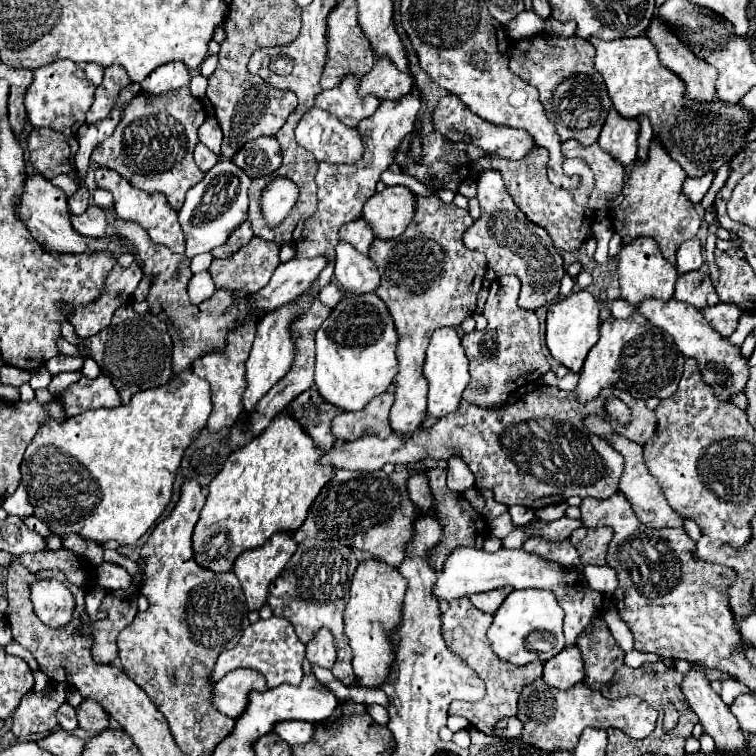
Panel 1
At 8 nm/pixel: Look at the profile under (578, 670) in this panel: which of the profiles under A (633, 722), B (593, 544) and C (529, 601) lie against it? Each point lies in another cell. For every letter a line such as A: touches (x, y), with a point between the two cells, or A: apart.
A: touches (559, 688)
B: apart
C: touches (556, 655)

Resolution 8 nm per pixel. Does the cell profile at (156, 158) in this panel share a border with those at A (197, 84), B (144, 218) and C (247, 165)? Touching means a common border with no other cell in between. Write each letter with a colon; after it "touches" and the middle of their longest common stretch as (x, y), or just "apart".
A: touches (192, 94)
B: touches (141, 188)
C: apart

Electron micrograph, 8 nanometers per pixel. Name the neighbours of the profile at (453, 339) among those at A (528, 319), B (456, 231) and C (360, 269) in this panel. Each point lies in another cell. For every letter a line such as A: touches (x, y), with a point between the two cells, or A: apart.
A: touches (467, 367)
B: touches (424, 363)
C: apart

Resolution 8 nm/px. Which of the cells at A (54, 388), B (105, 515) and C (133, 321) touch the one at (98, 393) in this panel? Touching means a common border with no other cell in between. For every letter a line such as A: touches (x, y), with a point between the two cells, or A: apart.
A: touches (68, 386)
B: touches (92, 409)
C: touches (114, 386)

